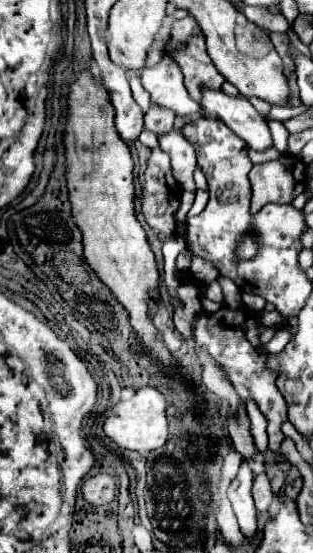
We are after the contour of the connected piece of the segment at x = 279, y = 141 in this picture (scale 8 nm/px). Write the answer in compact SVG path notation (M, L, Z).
M269 120L268 122L269 130L271 130L273 138L273 146L277 148L278 152L281 152L282 155L288 153L287 149L287 140L289 132L281 126L281 121Z

